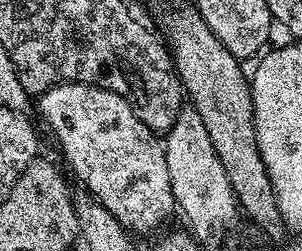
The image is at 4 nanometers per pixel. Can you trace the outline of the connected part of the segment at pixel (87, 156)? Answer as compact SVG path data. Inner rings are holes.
M65 83L54 85L43 90L40 97L40 113L46 124L52 128L54 136L60 140L72 169L78 176L84 177L91 196L106 207L106 211L118 219L122 228L129 234L147 235L149 225L156 225L164 214L176 209L173 195L169 193L168 179L170 167L166 167L164 146L154 136L152 130L134 115L130 103L122 99L122 95L114 95L114 91L99 89L97 85L77 85Z

